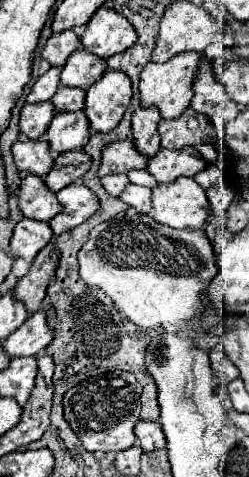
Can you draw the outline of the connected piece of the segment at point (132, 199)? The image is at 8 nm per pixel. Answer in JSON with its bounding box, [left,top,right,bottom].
[120,184,152,214]

